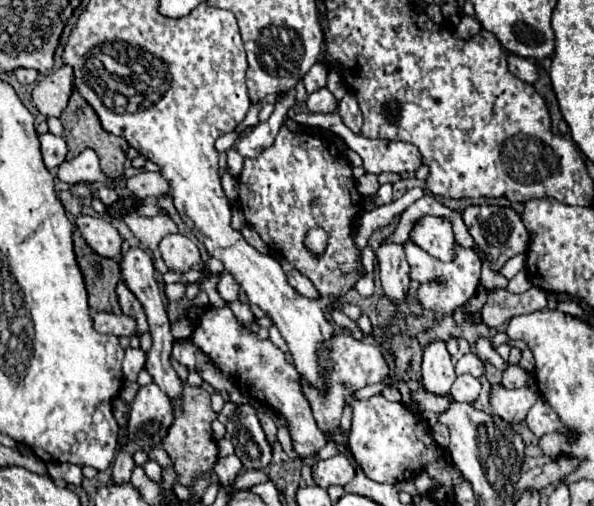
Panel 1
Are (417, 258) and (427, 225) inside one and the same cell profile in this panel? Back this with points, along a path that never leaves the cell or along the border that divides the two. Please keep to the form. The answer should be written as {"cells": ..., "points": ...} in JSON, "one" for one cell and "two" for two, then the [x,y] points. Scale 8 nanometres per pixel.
{"cells":"two","points":[[412,242],[428,252],[430,256],[434,256],[435,259],[450,261],[453,260],[455,241]]}

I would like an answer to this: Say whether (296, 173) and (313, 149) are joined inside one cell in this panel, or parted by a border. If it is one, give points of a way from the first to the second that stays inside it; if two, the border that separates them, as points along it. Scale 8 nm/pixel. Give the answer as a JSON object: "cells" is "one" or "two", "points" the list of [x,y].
{"cells":"one","points":[[312,172]]}

